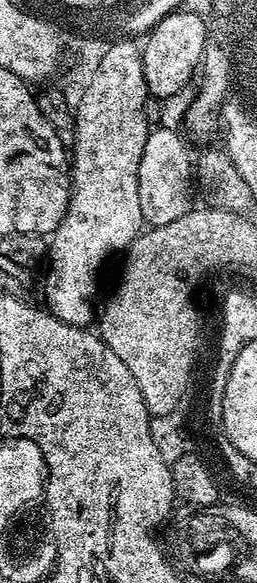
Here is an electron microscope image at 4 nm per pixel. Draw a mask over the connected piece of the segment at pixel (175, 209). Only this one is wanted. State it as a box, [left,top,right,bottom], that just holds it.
[139,128,193,226]

